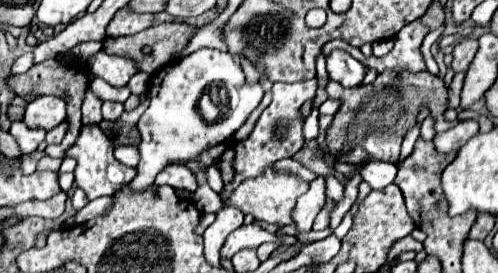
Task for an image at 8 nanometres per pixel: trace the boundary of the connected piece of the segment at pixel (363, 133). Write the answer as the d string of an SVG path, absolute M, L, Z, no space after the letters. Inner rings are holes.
M382 72L374 84L342 88L340 84L328 84L328 98L342 98L342 108L338 110L330 130L328 130L328 148L330 154L338 156L340 162L360 164L368 158L396 162L400 158L400 144L404 134L416 124L416 116L424 104L430 104L430 114L436 118L436 132L450 130L454 122L444 118L448 110L448 92L444 82L430 72Z

